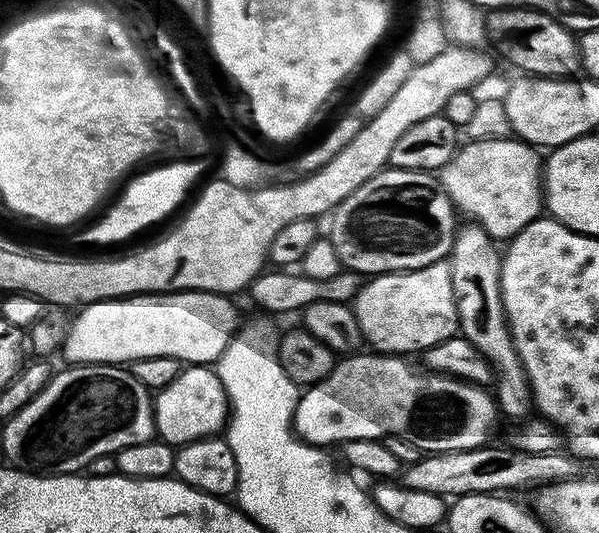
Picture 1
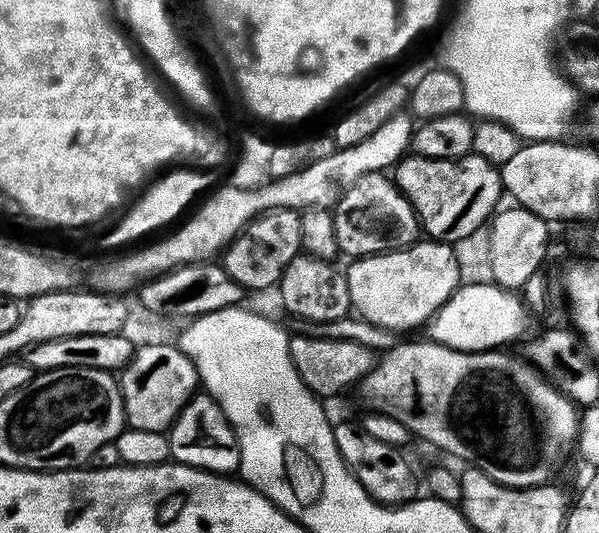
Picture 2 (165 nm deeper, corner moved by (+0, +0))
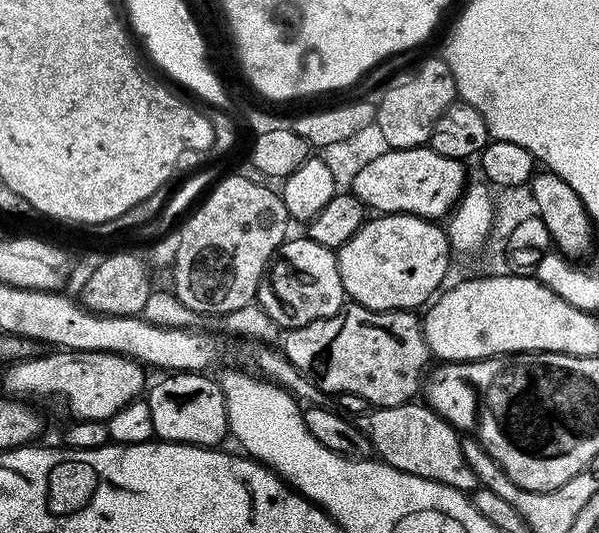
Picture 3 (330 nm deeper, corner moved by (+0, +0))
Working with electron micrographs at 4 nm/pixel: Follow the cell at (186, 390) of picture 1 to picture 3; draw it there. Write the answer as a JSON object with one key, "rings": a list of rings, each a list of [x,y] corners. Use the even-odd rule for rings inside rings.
{"rings":[[[48,350],[43,354],[29,356],[26,360],[18,360],[7,365],[8,373],[4,376],[4,388],[9,397],[32,398],[28,396],[45,396],[48,400],[57,400],[68,407],[68,412],[76,420],[103,420],[107,422],[111,416],[118,414],[122,406],[137,399],[145,391],[145,365],[139,360],[131,360],[128,356],[119,356],[113,352],[78,352],[75,350]]]}

